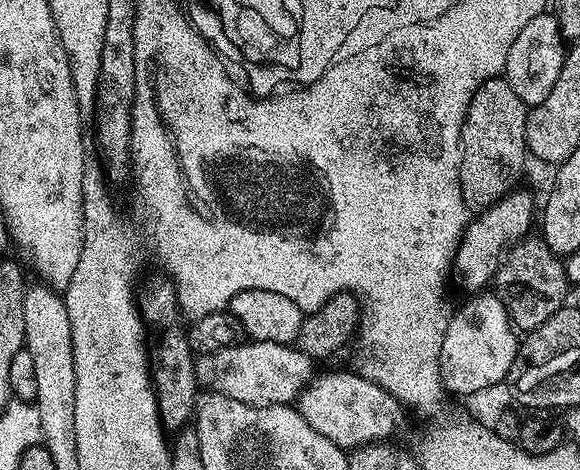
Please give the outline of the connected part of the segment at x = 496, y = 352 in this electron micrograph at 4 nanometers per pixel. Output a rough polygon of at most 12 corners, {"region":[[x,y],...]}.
{"region":[[472,297],[448,320],[448,394],[506,382],[520,338],[504,298]]}

